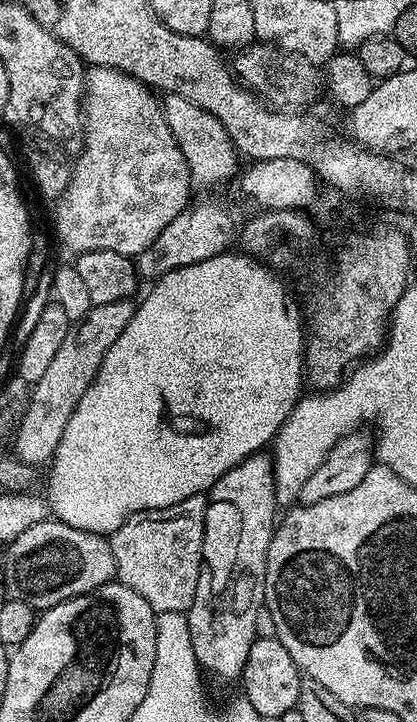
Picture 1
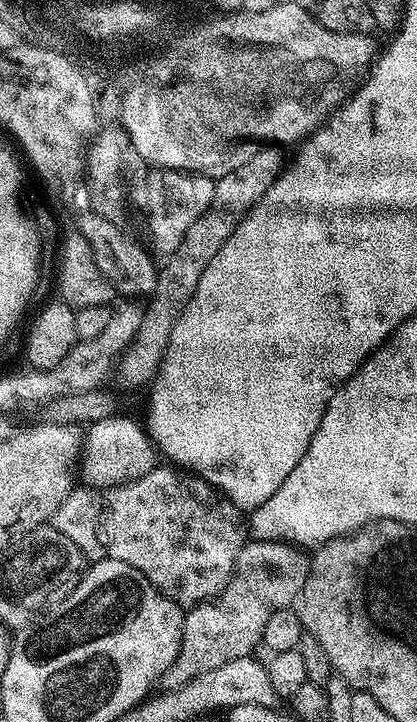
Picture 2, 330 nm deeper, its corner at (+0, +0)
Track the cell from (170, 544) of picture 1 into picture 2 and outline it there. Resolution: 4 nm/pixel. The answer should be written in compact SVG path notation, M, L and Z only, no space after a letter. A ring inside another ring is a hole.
M161 466L146 474L146 478L107 489L103 497L100 541L107 559L134 566L134 570L141 572L163 596L185 610L215 598L226 586L234 562L246 543L246 528L240 525L240 509L211 488L201 476L175 466Z

